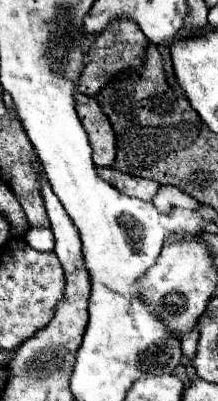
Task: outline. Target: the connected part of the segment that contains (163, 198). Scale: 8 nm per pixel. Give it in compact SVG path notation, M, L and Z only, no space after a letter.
M163 185L159 189L153 203L155 203L155 207L159 207L159 211L169 211L171 207L183 207L183 209L197 209L199 207L199 201L191 199L189 195L183 195L177 187L167 187L167 185Z

